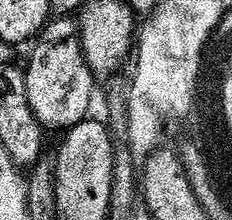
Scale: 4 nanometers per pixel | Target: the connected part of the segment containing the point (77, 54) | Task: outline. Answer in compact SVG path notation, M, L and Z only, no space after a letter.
M72 17L49 18L40 31L38 39L39 42L35 44L37 47L33 49L32 56L28 59L28 67L23 68L26 101L30 101L30 109L34 113L34 117L38 117L41 127L45 129L70 128L76 123L81 123L89 114L88 106L92 103L92 79L94 80L94 72L88 67L83 45L80 43L80 29L77 20Z

